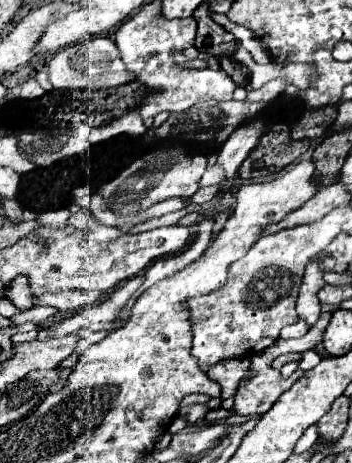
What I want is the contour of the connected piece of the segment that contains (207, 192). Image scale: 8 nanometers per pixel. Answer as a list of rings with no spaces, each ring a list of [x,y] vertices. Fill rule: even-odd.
[[[218,185],[201,187],[199,190],[189,199],[189,204],[199,204],[209,202],[221,191],[221,187]]]

